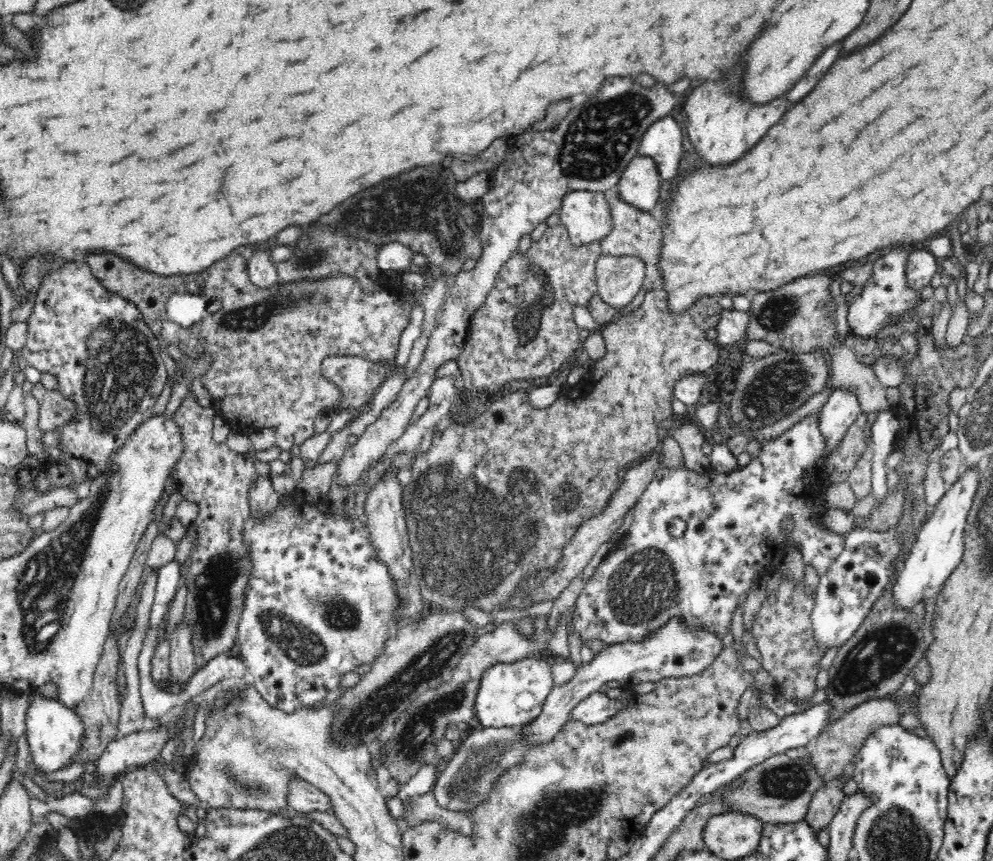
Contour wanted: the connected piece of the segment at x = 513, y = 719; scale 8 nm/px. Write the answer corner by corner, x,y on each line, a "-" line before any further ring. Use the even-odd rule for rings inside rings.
522,658
513,663
493,664
482,675
475,714
484,728
527,725
542,712
545,700
554,686
553,673
548,662
544,660

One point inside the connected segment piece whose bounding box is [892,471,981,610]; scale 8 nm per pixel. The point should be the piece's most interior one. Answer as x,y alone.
938,547

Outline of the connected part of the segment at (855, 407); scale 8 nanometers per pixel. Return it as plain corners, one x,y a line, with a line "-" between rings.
836,389
820,410
818,429
825,438
828,454
838,450
840,440
862,413
858,397
846,389

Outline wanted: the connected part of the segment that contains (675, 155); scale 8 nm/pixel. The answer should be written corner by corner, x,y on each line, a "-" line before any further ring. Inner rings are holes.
670,114
653,122
642,135
638,155
658,162
660,176
672,182
678,176
678,162
682,160
682,132

